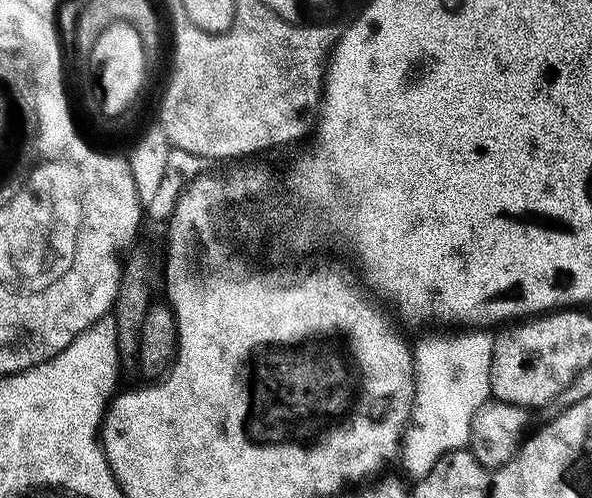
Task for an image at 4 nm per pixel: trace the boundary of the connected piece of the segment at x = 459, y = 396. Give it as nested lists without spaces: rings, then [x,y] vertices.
[[[448,332],[452,334],[436,334],[429,342],[424,342],[414,350],[414,373],[416,375],[416,394],[412,397],[412,421],[408,429],[404,433],[402,443],[402,458],[404,454],[404,470],[408,474],[413,474],[413,479],[419,480],[425,474],[430,472],[430,468],[434,468],[434,464],[439,458],[443,458],[445,454],[453,453],[461,448],[468,446],[468,437],[470,436],[470,428],[474,416],[480,410],[485,402],[489,401],[492,389],[490,388],[490,360],[492,359],[492,343],[491,337],[487,338],[484,332]]]

